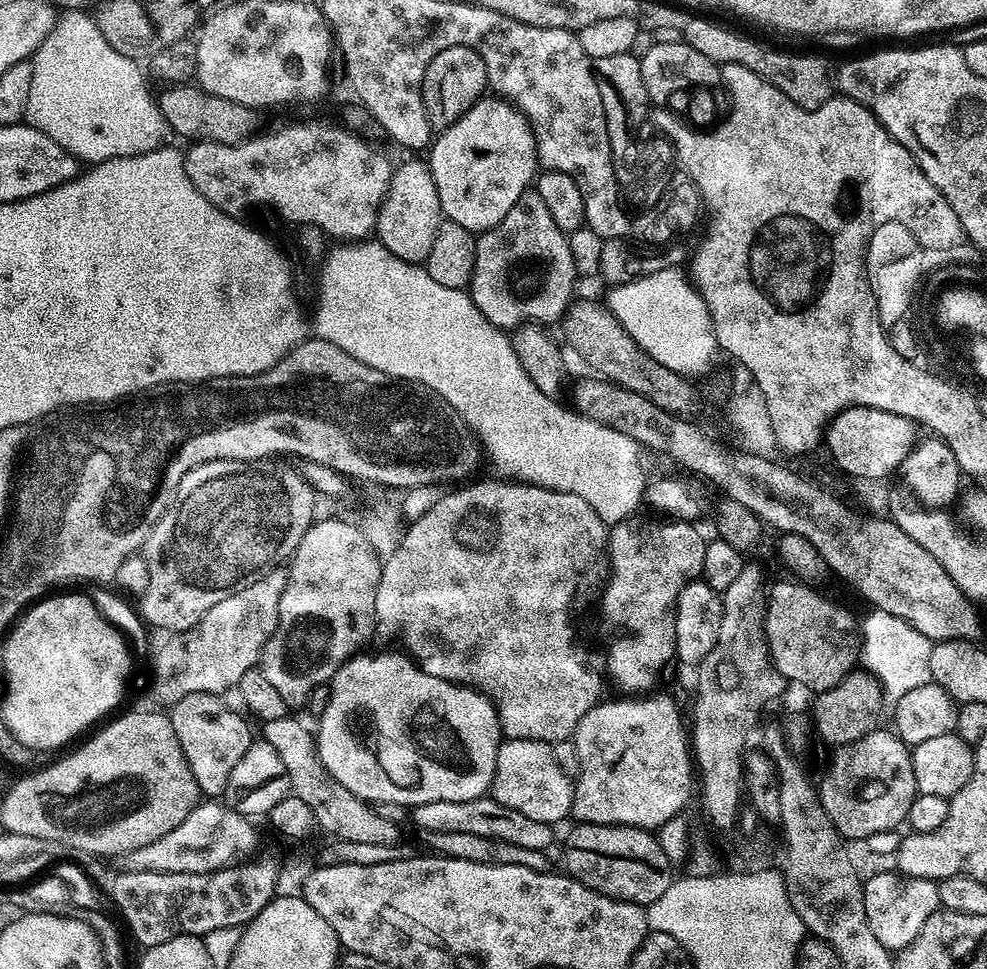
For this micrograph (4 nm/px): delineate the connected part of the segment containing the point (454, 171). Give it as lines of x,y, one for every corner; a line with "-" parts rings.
481,98
474,106
470,106
470,110
466,110
466,114
462,114
462,118
458,118
458,122
454,122
446,129
439,133
440,136
432,144
432,153
426,156
428,169
432,172
434,178
434,186
438,186
438,202
440,203
441,213
447,219
458,222
458,226
462,226
466,230
470,230
474,234
479,234
490,230
494,226
498,226
498,222
502,222
502,218
506,218
510,206
514,206
514,202
518,202
518,198
524,192
529,191
530,185
533,183
534,177
538,172
538,161
536,159
536,143
534,136
528,126
528,120
512,104
503,98

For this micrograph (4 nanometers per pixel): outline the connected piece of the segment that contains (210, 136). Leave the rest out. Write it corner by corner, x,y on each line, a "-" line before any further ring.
191,83
168,86
163,90
165,92
158,96
162,118
173,133
185,136
185,141
209,140
219,144
242,144
261,131
261,113
250,106
230,102
230,98
218,98

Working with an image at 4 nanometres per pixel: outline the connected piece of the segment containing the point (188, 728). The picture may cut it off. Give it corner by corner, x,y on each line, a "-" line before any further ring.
211,692
186,694
186,698
171,705
170,715
174,734
178,734
182,754
186,754
186,762
190,762
190,774
194,774
194,782
198,782
201,797
223,797
226,782
230,782
230,770
238,766
242,754
252,745
254,733
247,724
249,721
243,715
240,717
224,698

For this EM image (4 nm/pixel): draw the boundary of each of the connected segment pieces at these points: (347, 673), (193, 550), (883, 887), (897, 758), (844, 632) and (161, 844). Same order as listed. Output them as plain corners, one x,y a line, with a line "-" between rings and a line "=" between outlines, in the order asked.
399,651
396,652
382,652
378,656
357,654
340,665
339,670
333,674
328,704
319,713
320,729
317,727
314,732
316,749
322,758
322,766
326,766
329,774
338,782
342,782
342,786
346,786
350,794
369,802
398,802
405,806
415,806
422,802
466,802
485,795
492,786
494,766
502,743
500,719
495,704
474,688
467,688
464,684
455,684
442,678
434,678
434,674
426,674
415,660
=
271,459
215,460
214,462
200,464
194,470
190,470
186,474
186,478
182,478
182,482
176,491
176,499
165,510
163,518
157,522
154,530
150,530
150,534
146,538
142,549
144,561
150,570
150,583
146,586
146,594
139,597
138,600
138,612
145,625
152,628
153,626
156,628
165,628
165,633
168,634
190,630
204,617
206,610
210,610
210,606
218,606
218,602
230,598
230,594
238,594
238,590
246,590
246,586
254,583
261,575
257,572
256,568
262,569
263,573
265,573
277,566
283,565
285,562
291,561
292,555
296,553
296,547
299,546
299,543
302,542
302,538
306,534
304,524
310,527
314,523
312,511
316,508
318,494
297,474
295,467
288,465
287,468
286,465
280,463
284,462
273,462
=
899,871
876,872
864,880
864,901
866,902
866,922
874,930
874,938
889,950
899,950
918,938
918,930
926,926
926,918
940,908
938,883
926,878
901,876
=
877,726
853,744
842,744
835,749
832,761
828,764
828,773
824,781
819,781
818,791
820,801
845,841
858,840
865,842
871,835
882,834
883,831
899,829
907,821
910,802
918,795
914,782
914,762
912,761
912,748
900,741
895,731
888,732
883,726
=
784,580
768,588
768,609
766,610
766,638
772,665
784,675
785,681
813,688
819,694
838,686
842,678
854,671
860,660
860,624
840,604
827,600
815,587
803,582
=
201,802
196,805
196,808
186,814
186,819
174,830
170,830
170,834
162,834
162,838
157,838
154,842
148,843
147,846
138,846
138,850
130,850
125,856
119,857
118,868
122,872
161,872
162,874
206,874
207,872
217,872
219,868
231,868
233,864
243,861
252,852
252,847
256,844
256,832
252,829
253,821
249,817
238,814
234,809
229,808
223,802

